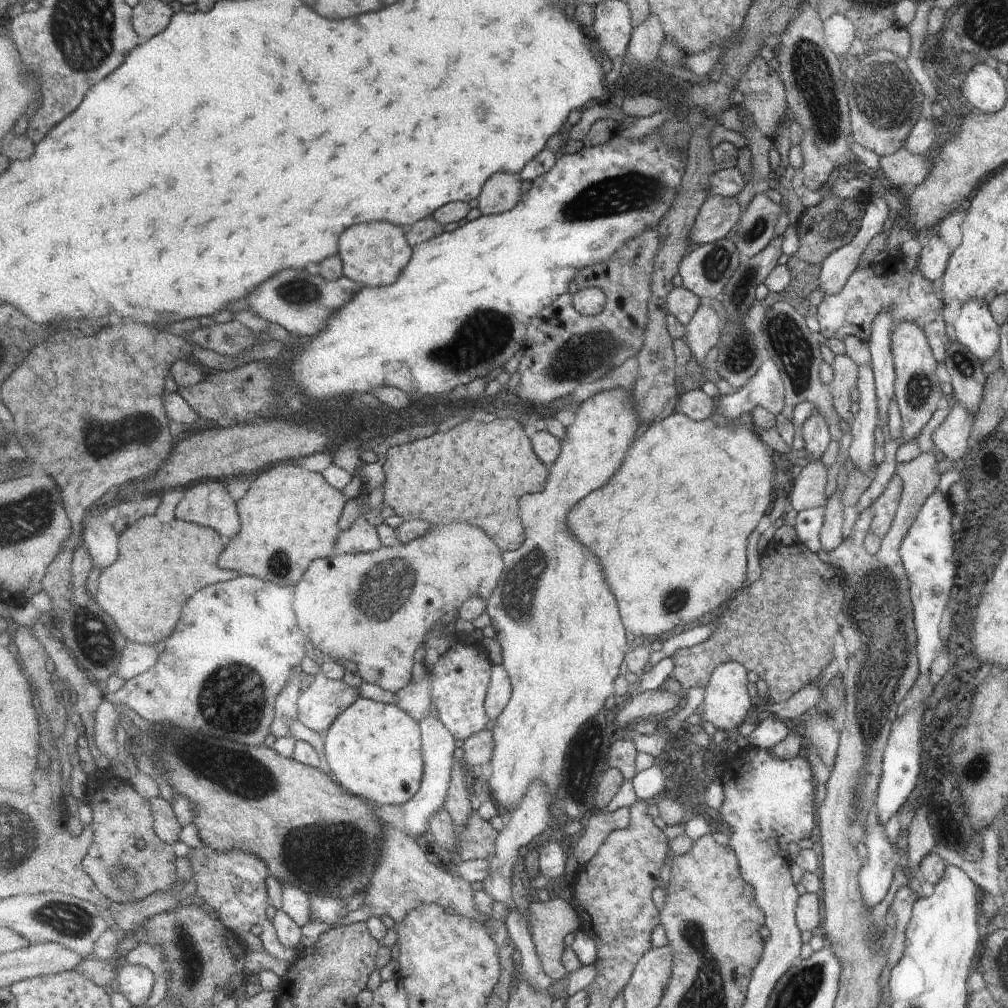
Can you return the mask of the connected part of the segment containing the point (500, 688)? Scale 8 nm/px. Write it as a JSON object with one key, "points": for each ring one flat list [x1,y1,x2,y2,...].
{"points":[[503,664,493,665,493,674,491,677,491,686,485,701,487,716,491,725,501,718,505,712,513,692,512,682]]}

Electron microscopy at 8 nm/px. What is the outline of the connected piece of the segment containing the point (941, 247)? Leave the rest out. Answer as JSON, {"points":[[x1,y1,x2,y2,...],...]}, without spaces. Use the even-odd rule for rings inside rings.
{"points":[[933,233,927,244,921,246,918,253,917,270,923,279,933,282,943,276,952,250,947,248]]}

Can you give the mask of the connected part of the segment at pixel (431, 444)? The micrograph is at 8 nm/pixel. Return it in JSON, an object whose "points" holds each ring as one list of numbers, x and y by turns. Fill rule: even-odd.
{"points":[[512,413,507,416,497,416,496,419,489,422,477,422,477,420,467,420,461,426,455,426,453,430,445,434,433,434,431,438,423,438,411,444,403,446,393,446,387,454,387,460,384,462,385,472,387,474,387,486,384,489,384,504,390,506,395,514,401,516,404,521,412,521,415,518,433,522,443,520,443,518,463,518,471,520,473,524,479,524,485,528,485,496,489,512,499,512,503,510,511,524,503,524,503,520,489,518,489,528,497,528,493,540,497,540,497,546,501,550,517,550,525,542,525,528,519,520,519,498,529,492,541,492,543,484,547,482,547,466,537,458,532,439,518,419]]}

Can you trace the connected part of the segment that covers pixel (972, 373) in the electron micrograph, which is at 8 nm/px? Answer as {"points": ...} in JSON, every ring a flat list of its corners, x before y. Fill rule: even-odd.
{"points":[[953,339,945,348,945,360,942,364,949,374,949,384,956,404,961,404,965,412,975,414,986,380,981,364,965,346]]}

